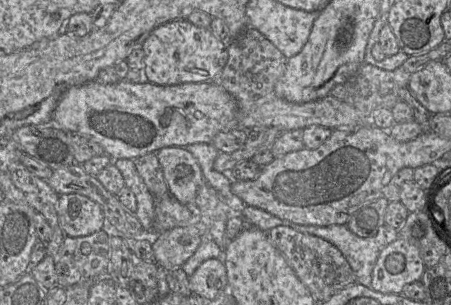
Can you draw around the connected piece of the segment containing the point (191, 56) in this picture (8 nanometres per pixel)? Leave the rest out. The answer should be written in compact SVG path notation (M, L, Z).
M178 19L155 28L143 42L143 75L156 85L179 85L214 81L228 60L227 43L218 39L209 28L198 27L186 19Z

